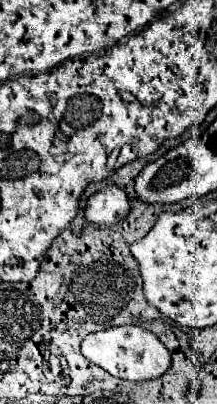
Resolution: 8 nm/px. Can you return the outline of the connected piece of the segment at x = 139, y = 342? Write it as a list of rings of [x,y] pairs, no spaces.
[[[121,325],[121,327],[111,327],[107,331],[93,333],[81,343],[81,353],[91,363],[111,373],[113,377],[127,379],[127,381],[157,379],[163,373],[167,373],[167,369],[171,367],[171,353],[167,351],[167,347],[153,333],[137,325]]]

